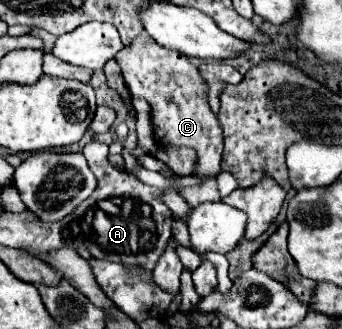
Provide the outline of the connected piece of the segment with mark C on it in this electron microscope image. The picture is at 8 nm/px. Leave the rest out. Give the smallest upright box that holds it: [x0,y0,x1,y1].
[116,32,222,182]

